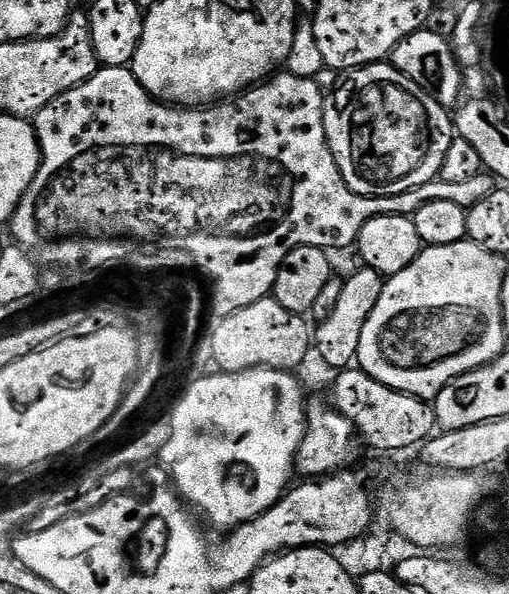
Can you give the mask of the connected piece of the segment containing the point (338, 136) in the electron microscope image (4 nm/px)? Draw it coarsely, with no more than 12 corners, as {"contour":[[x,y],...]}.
{"contour":[[390,63],[326,94],[348,187],[384,197],[436,180],[452,114]]}

